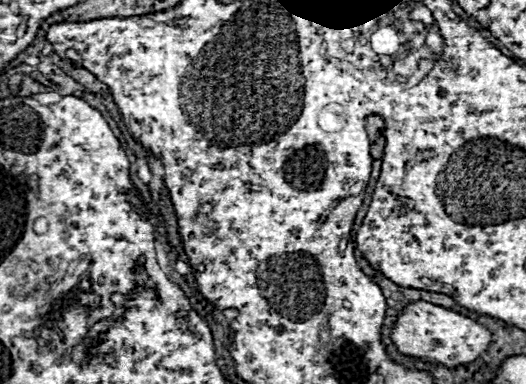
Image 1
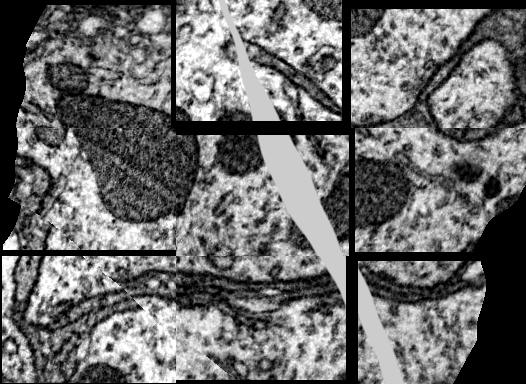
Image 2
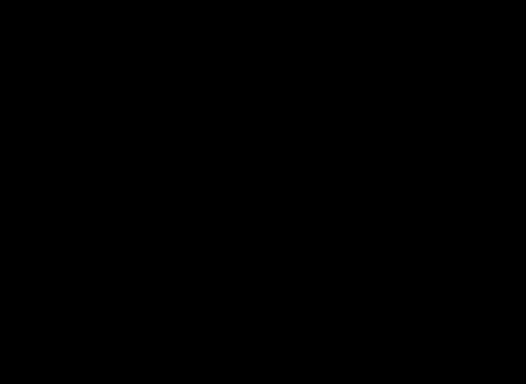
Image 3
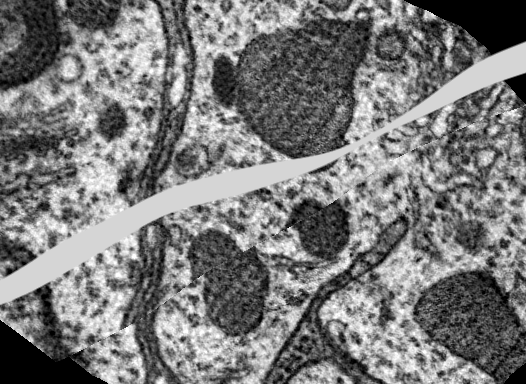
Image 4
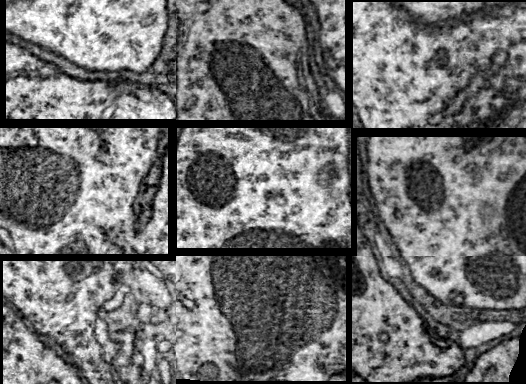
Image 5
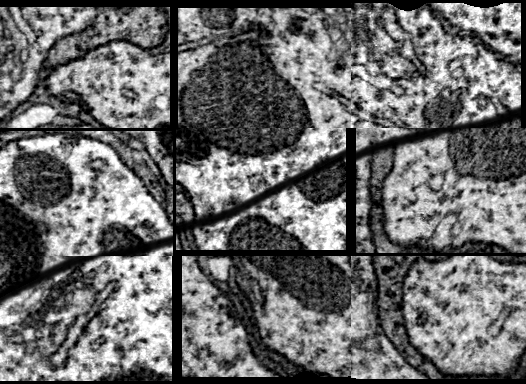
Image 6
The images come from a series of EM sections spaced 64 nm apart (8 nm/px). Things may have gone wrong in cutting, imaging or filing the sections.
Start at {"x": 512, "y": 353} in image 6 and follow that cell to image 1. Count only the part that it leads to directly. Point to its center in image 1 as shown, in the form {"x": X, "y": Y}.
{"x": 424, "y": 330}

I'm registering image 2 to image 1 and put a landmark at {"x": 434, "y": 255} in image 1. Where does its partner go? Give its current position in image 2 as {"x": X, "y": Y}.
{"x": 394, "y": 63}

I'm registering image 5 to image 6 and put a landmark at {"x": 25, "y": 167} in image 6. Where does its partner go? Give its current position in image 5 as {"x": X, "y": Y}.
{"x": 504, "y": 282}

